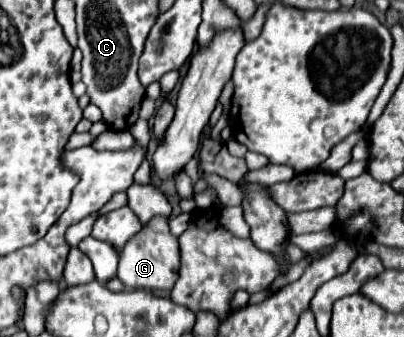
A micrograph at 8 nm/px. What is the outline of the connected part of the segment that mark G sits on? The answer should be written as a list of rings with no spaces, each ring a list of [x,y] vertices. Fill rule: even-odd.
[[[155,217],[123,249],[123,255],[119,257],[117,277],[121,279],[121,283],[127,289],[161,289],[161,291],[171,291],[175,287],[175,281],[179,279],[179,267],[181,267],[179,239],[171,235],[165,217]]]

